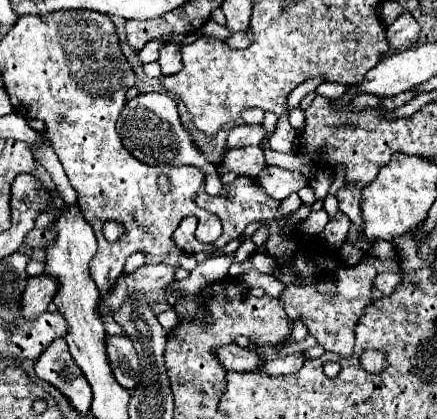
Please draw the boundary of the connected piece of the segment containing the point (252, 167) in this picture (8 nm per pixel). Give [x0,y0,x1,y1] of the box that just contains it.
[222,146,266,178]

